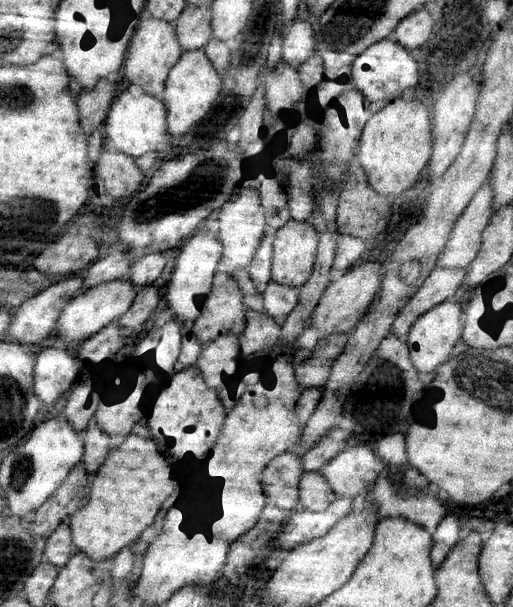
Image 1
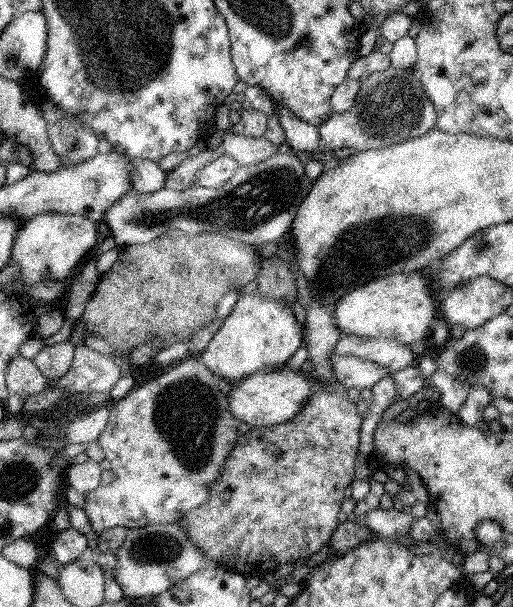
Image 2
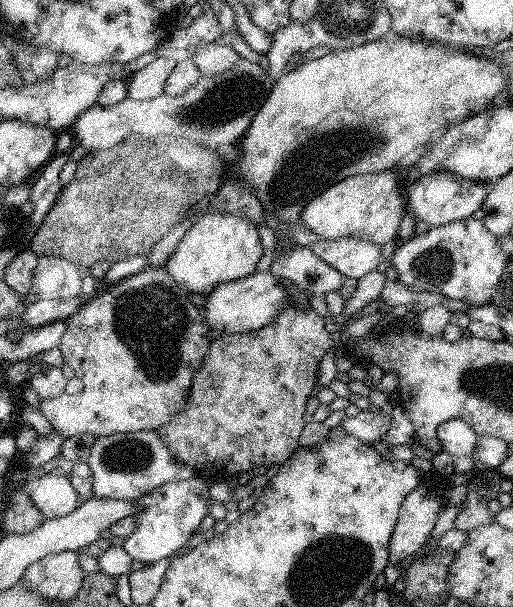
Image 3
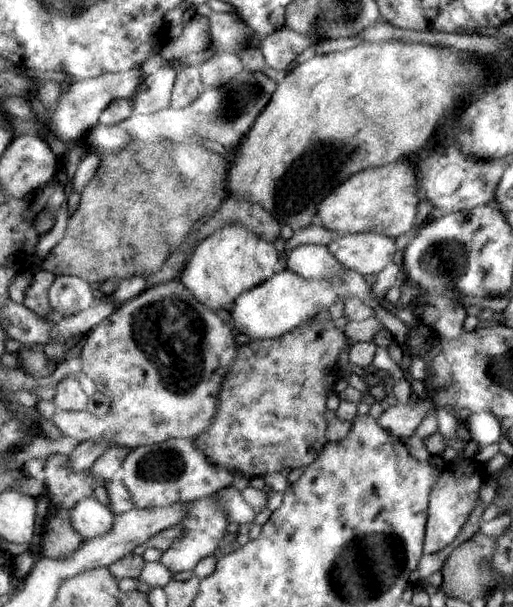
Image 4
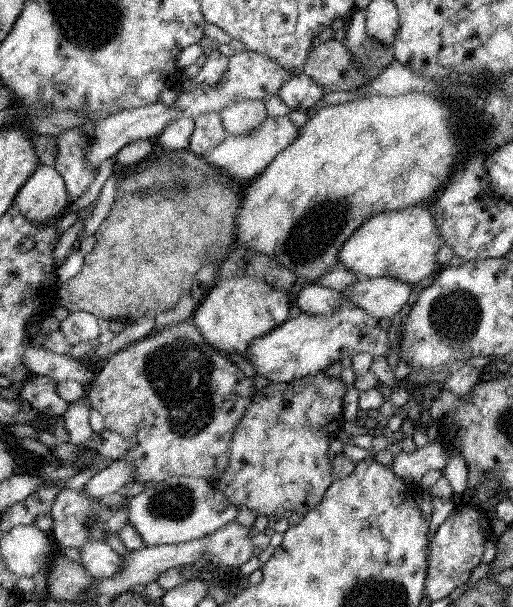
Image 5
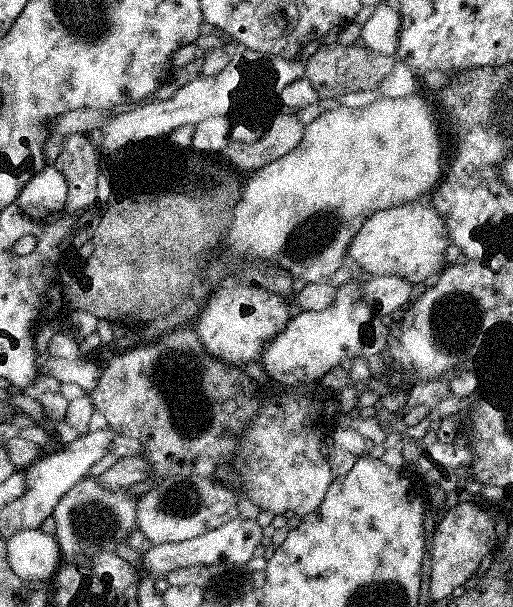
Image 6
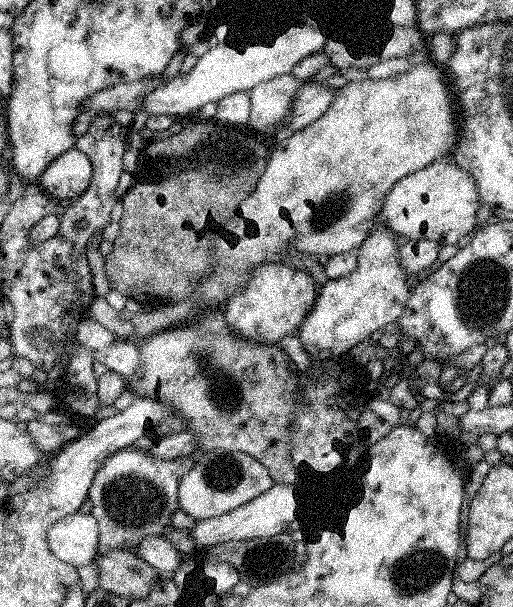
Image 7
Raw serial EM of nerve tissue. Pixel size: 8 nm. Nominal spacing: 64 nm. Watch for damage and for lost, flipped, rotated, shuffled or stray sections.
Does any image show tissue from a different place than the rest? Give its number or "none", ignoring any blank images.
1

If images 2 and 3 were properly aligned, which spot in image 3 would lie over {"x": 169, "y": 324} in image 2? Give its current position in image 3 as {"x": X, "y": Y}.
{"x": 131, "y": 232}

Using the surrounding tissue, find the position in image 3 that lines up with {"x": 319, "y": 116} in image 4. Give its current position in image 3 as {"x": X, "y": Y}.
{"x": 317, "y": 116}

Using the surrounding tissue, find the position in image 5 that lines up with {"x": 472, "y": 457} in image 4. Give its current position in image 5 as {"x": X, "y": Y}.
{"x": 476, "y": 508}

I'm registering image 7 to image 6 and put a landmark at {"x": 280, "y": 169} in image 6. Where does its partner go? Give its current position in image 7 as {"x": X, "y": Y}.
{"x": 301, "y": 140}

